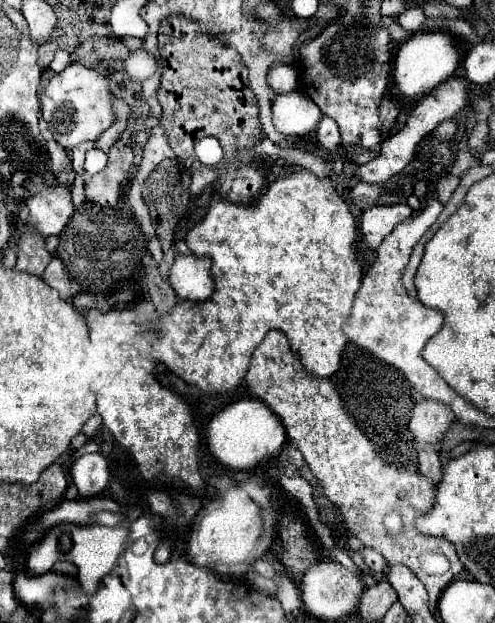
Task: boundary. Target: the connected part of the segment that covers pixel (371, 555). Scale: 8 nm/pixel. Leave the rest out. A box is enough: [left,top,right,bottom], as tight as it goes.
[361,547,387,573]

